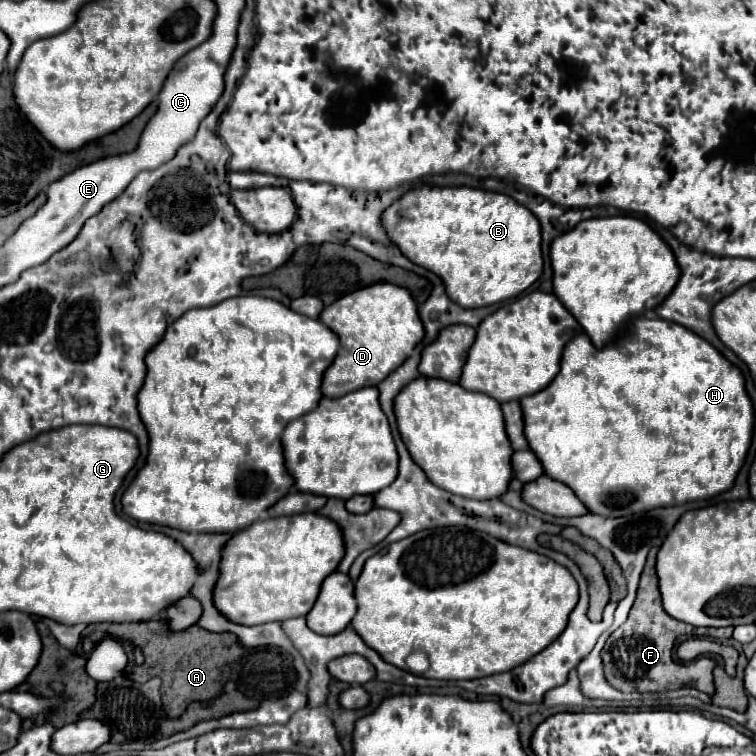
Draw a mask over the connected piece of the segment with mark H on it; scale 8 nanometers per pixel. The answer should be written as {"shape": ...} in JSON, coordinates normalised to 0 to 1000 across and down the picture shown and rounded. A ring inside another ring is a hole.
{"shape":[[[857,419],[839,422],[831,440],[812,451],[812,456],[802,456],[799,462],[788,462],[778,443],[759,446],[759,451],[754,451],[746,462],[738,499],[733,499],[733,504],[722,515],[717,515],[717,520],[709,520],[706,525],[690,525],[690,544],[696,546],[696,581],[701,583],[709,604],[717,610],[720,626],[725,631],[733,631],[735,636],[754,642],[754,647],[759,647],[759,652],[780,673],[780,679],[791,679],[796,684],[823,684],[828,679],[849,679],[854,673],[870,673],[876,668],[934,663],[968,647],[976,623],[987,610],[997,570],[997,538],[987,517],[981,491],[974,483],[966,483],[966,478],[947,459],[942,459],[934,448],[923,446],[913,435],[892,430],[889,425]]]}

